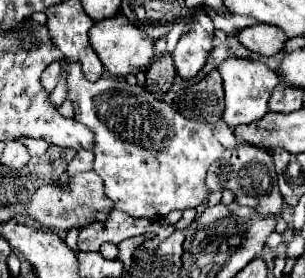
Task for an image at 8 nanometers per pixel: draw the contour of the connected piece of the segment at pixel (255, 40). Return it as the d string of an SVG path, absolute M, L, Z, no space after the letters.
M255 23L241 31L239 43L251 51L265 55L265 57L273 57L279 51L283 51L283 47L287 43L287 35L283 35L283 31L279 27Z

